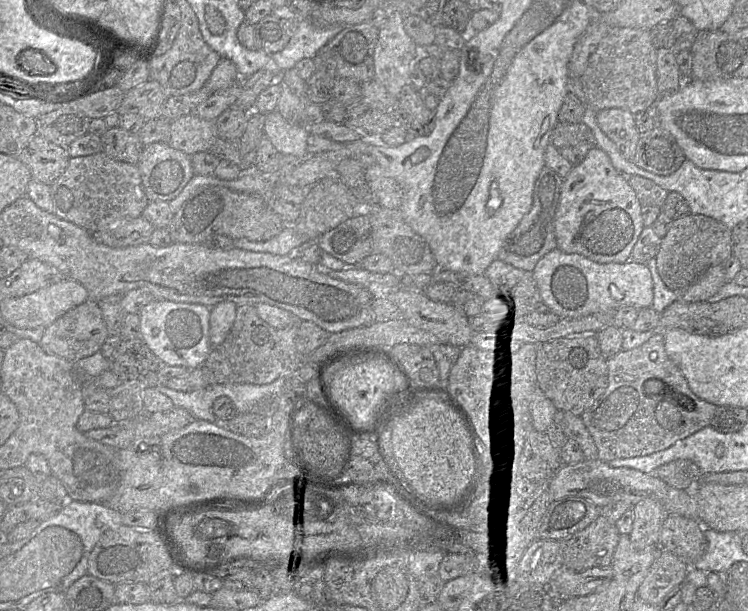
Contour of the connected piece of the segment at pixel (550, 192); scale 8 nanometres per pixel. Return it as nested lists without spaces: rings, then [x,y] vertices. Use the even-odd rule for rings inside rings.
[[[544,166],[535,181],[533,202],[530,211],[521,219],[517,227],[507,236],[496,260],[501,260],[517,269],[532,272],[537,262],[557,248],[554,216],[558,206],[563,178],[554,170]]]

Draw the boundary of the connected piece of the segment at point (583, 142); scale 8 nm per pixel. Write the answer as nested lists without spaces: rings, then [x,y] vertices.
[[[558,122],[550,136],[550,143],[572,166],[580,164],[589,150],[596,147],[592,130],[583,122]]]

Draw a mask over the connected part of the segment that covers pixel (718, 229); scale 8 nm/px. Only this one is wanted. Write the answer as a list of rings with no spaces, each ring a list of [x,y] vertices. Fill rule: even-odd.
[[[688,213],[672,222],[665,237],[661,239],[656,255],[659,275],[672,291],[682,293],[708,268],[722,265],[732,255],[731,230],[719,221]]]

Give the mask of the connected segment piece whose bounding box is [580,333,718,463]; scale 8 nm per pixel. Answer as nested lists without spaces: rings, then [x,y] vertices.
[[[664,333],[653,335],[641,346],[623,351],[607,360],[608,385],[595,403],[580,416],[598,451],[598,460],[609,462],[618,458],[649,455],[665,450],[710,425],[716,405],[699,398],[690,388],[680,368],[665,350]]]

